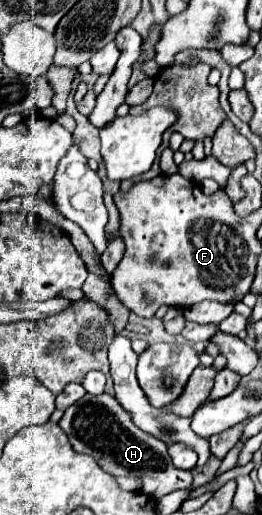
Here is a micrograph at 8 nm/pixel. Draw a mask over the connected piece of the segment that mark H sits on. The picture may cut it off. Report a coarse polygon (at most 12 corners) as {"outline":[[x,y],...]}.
{"outline":[[108,394],[58,422],[72,448],[160,498],[192,484]]}

